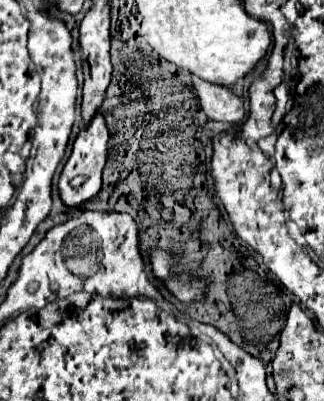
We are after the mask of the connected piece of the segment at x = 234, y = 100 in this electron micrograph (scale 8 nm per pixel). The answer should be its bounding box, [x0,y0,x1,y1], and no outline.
[192,76,246,124]

